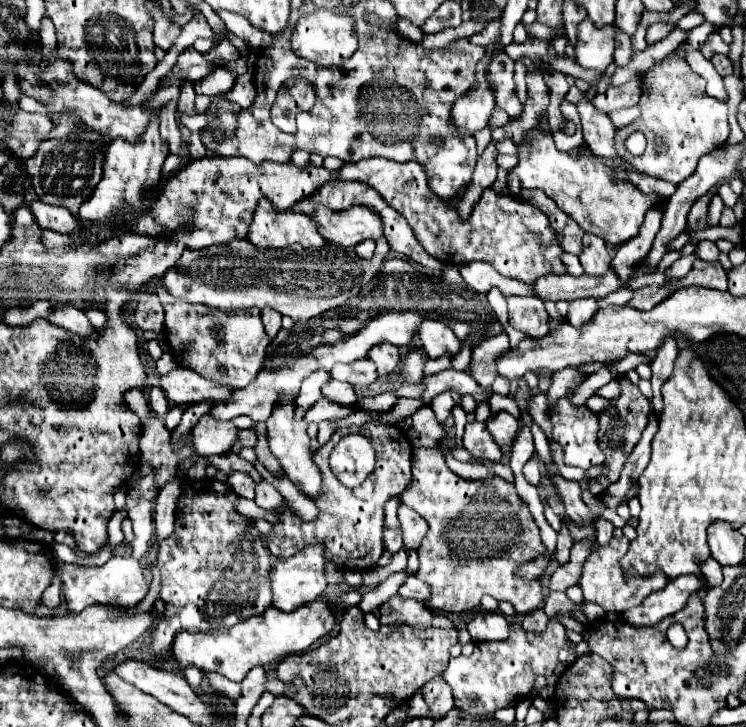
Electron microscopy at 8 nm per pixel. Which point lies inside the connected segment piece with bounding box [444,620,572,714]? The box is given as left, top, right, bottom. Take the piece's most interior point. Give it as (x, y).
(498, 674)

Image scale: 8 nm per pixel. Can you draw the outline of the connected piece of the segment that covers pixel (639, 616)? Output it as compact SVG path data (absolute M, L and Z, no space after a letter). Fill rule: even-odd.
M694 574L678 576L670 580L662 590L652 592L640 606L626 610L622 616L628 624L638 628L648 628L662 618L682 610L686 606L686 600L692 592L696 592L702 586L702 582Z

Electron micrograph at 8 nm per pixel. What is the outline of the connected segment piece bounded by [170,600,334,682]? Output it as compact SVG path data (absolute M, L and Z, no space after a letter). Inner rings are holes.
M314 600L298 606L292 612L282 612L274 606L266 608L264 614L252 616L236 626L212 630L212 632L178 632L172 642L170 658L176 662L176 668L184 672L188 666L196 666L202 672L218 672L228 680L242 682L244 676L254 666L268 666L272 662L284 660L292 652L306 652L320 636L328 634L334 626L334 606L324 600Z

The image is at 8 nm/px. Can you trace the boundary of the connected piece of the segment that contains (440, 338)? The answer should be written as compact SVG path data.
M426 320L420 326L420 340L422 340L422 346L424 346L428 358L432 358L432 360L436 360L444 354L456 356L462 348L462 344L454 336L454 332L444 322L438 322L438 320Z

